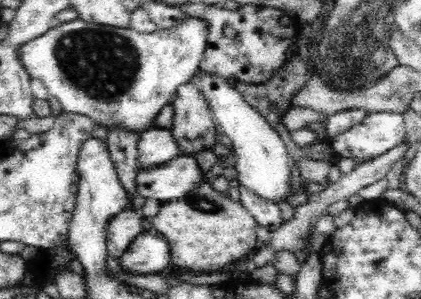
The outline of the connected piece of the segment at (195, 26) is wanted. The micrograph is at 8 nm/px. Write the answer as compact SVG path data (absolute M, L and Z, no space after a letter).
M186 16L172 28L141 33L132 28L116 28L106 24L86 22L80 18L55 23L46 34L20 46L20 61L33 79L40 79L49 94L57 98L64 112L89 116L94 124L123 128L141 134L152 124L163 106L177 94L177 88L190 81L199 70L207 44L207 24L201 18Z

